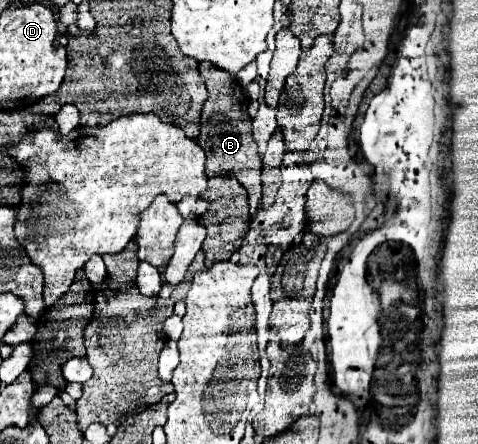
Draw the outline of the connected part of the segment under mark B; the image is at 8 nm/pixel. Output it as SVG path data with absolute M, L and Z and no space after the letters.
M201 62L199 70L207 84L207 100L201 112L201 132L197 136L197 144L207 154L207 174L233 174L239 182L249 190L249 214L257 212L261 200L261 156L257 154L255 140L251 136L251 118L247 114L247 96L243 94L235 76L219 70L211 62Z

